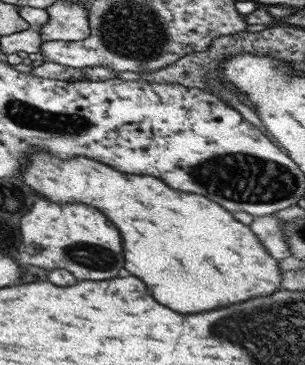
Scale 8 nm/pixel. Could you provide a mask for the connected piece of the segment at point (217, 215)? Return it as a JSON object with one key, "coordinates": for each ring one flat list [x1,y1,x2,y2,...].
{"coordinates":[[34,151,26,160,28,163,18,178,36,189,40,195,56,201,56,204,84,201,88,205,94,205,96,209,100,207,100,211,118,227,122,235,126,269,146,283,148,291,152,293,152,297,156,297,156,301,176,313,204,313,220,309,224,305,248,301,258,295,268,295,282,287,280,283,283,272,278,266,278,260,268,254,252,228,236,221,230,211,222,209,214,201,208,201,208,197,180,193,154,176,117,172,109,165,88,157,72,157,64,161,46,151]]}

